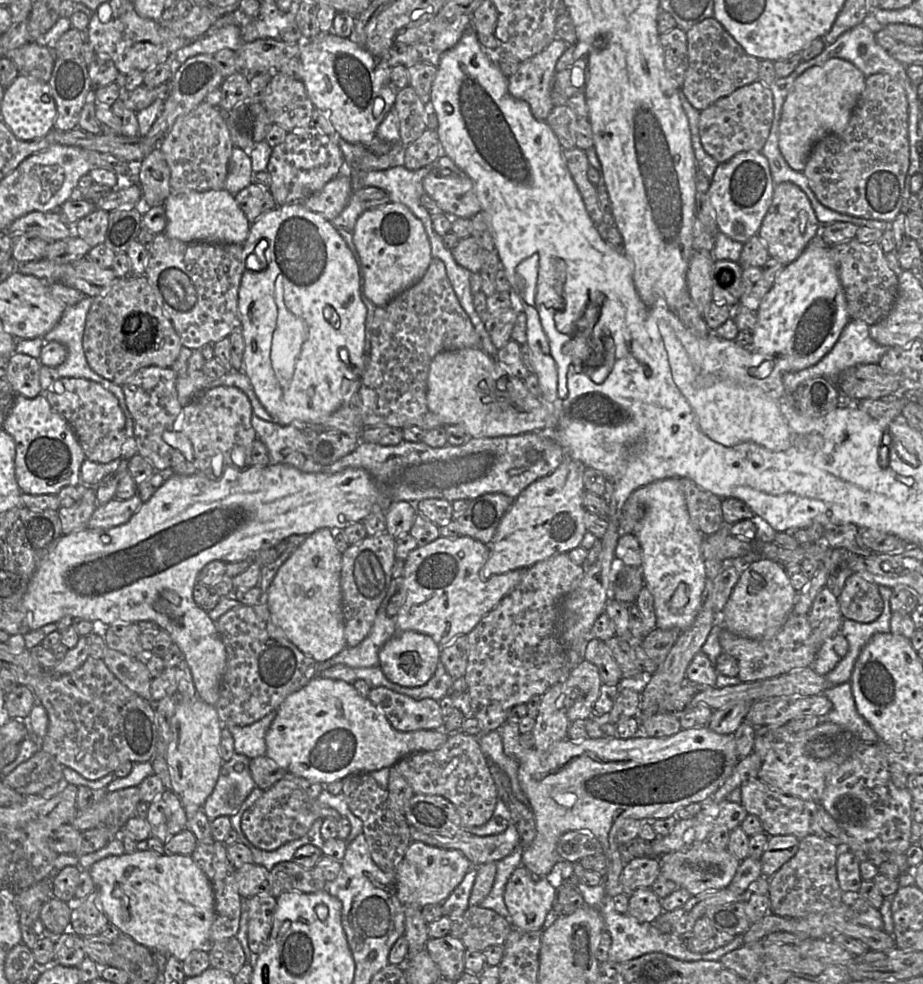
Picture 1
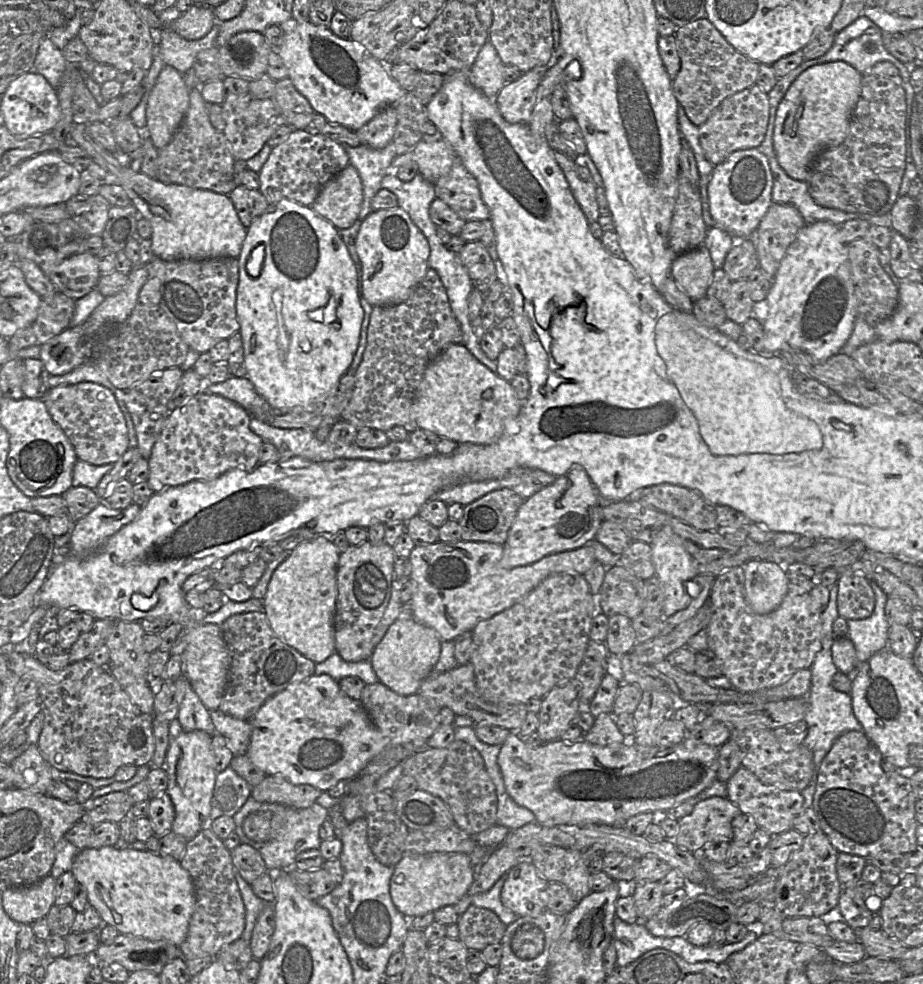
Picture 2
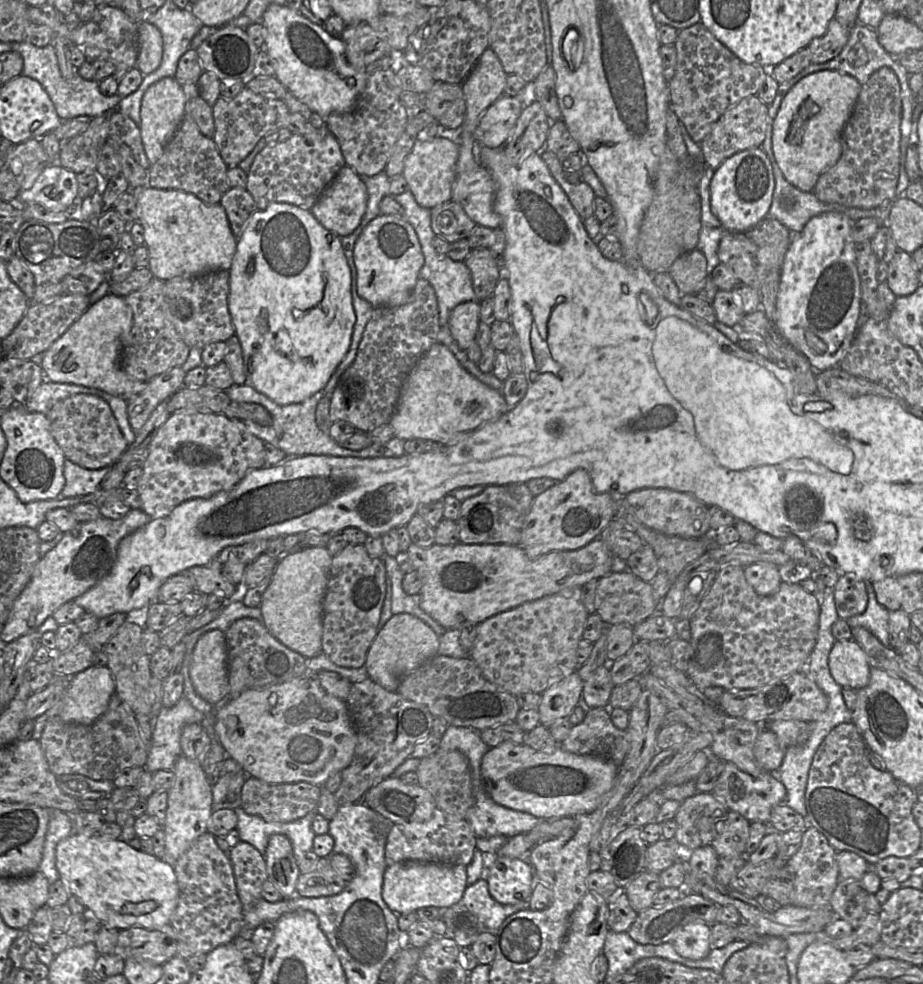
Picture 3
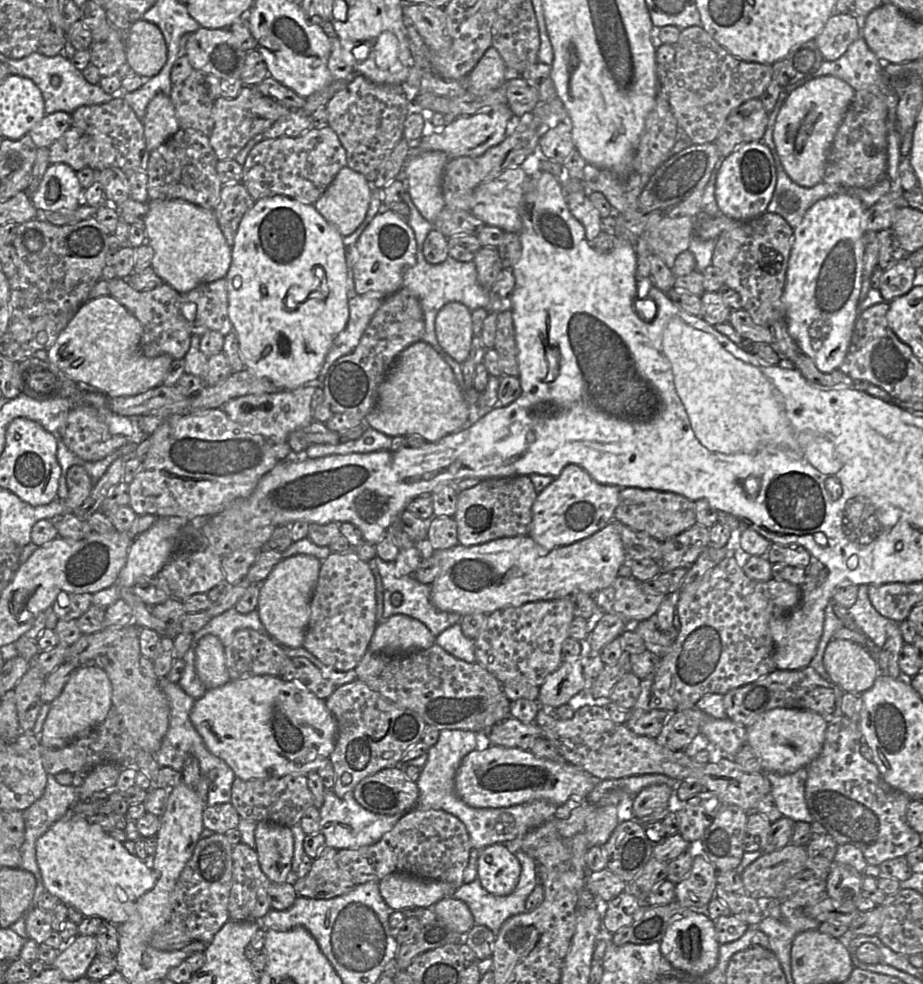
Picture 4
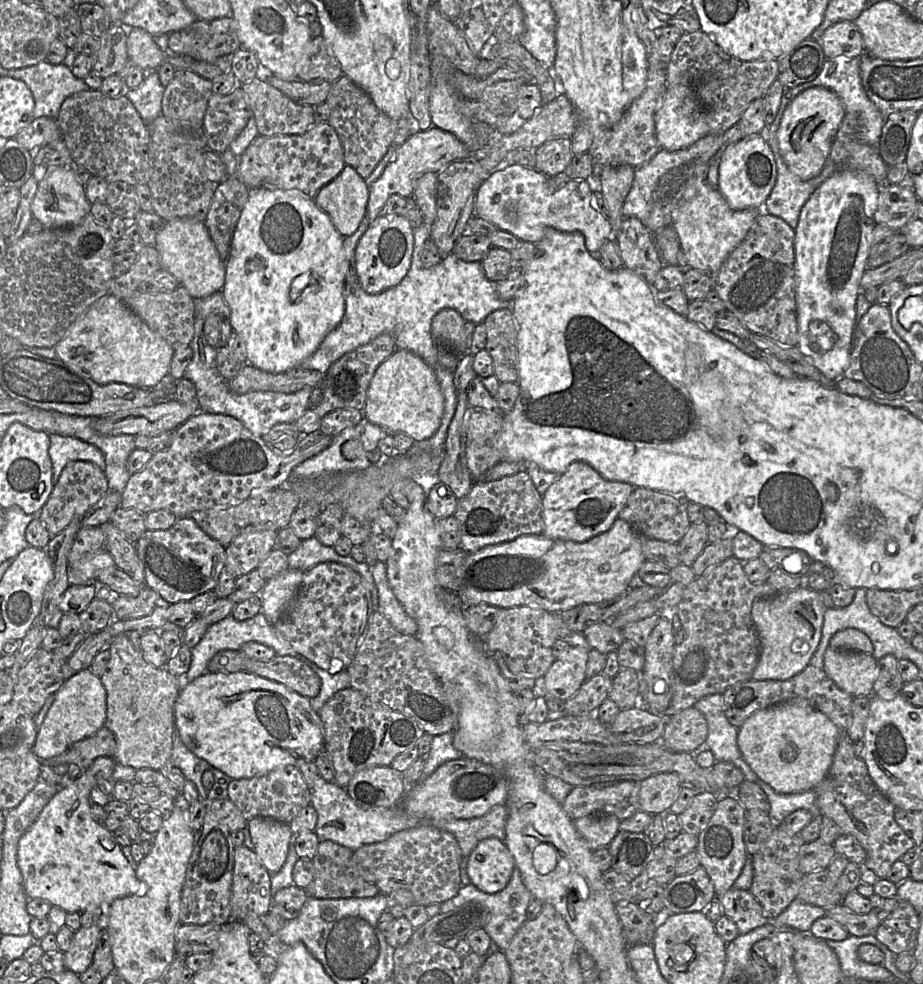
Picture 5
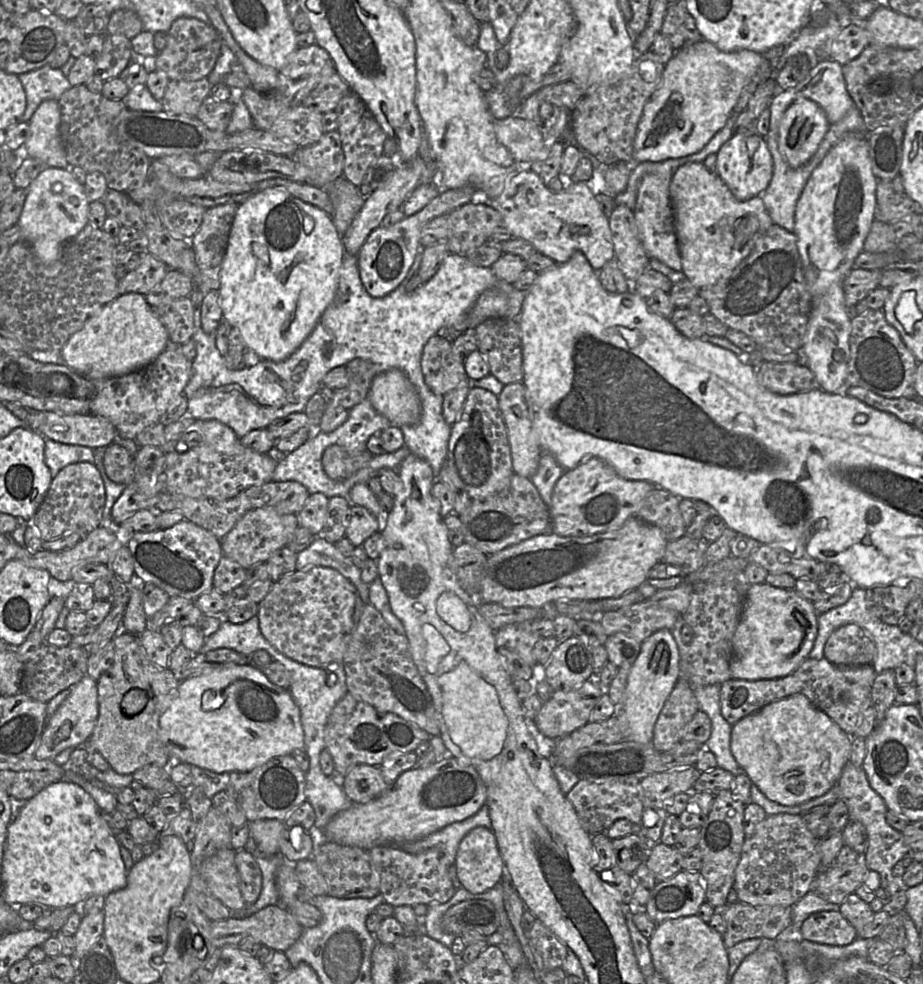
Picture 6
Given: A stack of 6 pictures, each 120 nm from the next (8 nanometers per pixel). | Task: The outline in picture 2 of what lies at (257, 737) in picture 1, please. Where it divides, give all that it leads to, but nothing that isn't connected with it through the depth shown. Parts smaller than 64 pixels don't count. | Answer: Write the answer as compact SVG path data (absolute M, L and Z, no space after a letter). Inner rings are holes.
M219 709L210 711L210 717L215 732L226 738L234 756L246 755L252 733L251 722L226 715Z

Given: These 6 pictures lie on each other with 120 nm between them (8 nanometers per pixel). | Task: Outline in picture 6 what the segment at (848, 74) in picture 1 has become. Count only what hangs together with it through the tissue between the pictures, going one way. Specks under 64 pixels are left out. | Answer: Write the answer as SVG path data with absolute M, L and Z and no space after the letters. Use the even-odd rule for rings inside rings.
M810 99L794 102L779 127L779 150L793 168L808 163L817 152L830 123L824 110Z

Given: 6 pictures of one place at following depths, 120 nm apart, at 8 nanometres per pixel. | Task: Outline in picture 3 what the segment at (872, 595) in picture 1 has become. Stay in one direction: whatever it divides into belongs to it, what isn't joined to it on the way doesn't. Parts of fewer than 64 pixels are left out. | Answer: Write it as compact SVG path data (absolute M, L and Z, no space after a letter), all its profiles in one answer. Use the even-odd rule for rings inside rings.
M841 575L833 588L838 617L848 619L862 614L867 607L868 595L864 581Z

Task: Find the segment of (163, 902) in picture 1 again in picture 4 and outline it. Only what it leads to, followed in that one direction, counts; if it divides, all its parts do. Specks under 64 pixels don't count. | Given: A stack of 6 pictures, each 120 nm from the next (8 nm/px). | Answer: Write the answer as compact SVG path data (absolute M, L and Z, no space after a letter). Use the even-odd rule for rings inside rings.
M71 808L36 842L36 861L46 891L58 897L61 903L75 907L84 917L99 917L114 925L127 921L134 913L136 900L154 887L157 874L151 869L152 859L153 856L149 855L145 860L131 855L123 843L112 838L97 826L91 825L87 818Z

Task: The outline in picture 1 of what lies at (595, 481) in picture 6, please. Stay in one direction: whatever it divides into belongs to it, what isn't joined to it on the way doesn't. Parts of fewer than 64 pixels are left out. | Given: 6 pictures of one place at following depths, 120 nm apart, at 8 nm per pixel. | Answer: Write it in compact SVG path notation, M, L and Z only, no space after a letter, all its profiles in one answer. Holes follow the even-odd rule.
M565 456L552 474L533 482L514 499L488 545L490 552L481 570L482 579L516 569L529 568L540 561L580 547L587 532L584 469L582 463Z

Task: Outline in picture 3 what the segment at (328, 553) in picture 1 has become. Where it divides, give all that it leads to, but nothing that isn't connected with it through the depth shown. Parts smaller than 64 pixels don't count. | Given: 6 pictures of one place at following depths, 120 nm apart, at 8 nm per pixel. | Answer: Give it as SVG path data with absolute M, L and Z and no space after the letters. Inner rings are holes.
M305 546L300 551L289 554L278 561L262 595L260 609L264 626L284 646L304 658L323 653L323 602L332 557L327 547L317 546Z

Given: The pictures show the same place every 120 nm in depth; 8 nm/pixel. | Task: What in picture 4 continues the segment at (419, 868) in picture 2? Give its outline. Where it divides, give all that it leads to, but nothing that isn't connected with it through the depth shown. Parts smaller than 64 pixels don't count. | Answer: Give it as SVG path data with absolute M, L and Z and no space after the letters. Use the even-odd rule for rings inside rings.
M394 872L379 882L379 892L391 908L428 908L443 898L452 897L457 888L448 882L425 880L406 873Z

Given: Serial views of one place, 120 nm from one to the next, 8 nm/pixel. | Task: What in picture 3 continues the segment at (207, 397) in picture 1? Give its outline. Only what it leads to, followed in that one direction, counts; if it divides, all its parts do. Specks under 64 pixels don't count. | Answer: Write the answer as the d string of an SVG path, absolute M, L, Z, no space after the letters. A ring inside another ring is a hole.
M172 413L150 442L148 457L142 465L143 472L136 487L141 499L140 509L150 519L166 516L186 500L208 498L217 492L230 490L250 470L266 465L264 442L250 433L242 420L217 413Z

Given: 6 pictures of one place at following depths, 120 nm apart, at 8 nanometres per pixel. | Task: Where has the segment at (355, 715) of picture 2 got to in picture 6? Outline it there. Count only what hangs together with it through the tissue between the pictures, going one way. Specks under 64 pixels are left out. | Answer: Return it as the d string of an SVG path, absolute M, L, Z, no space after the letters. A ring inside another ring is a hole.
M252 663L217 668L180 681L178 687L163 698L163 712L159 718L159 739L169 754L171 765L175 760L215 773L249 772L272 758L292 755L295 749L304 749L304 733L300 721L300 711L292 696L288 690L272 684L261 670Z

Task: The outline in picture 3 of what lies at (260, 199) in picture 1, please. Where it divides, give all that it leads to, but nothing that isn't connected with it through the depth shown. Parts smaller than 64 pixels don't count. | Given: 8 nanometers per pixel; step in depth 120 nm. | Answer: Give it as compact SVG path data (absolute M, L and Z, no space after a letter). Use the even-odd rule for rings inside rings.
M230 188L222 197L220 204L226 211L231 229L239 239L249 218L258 209L258 204L246 188Z

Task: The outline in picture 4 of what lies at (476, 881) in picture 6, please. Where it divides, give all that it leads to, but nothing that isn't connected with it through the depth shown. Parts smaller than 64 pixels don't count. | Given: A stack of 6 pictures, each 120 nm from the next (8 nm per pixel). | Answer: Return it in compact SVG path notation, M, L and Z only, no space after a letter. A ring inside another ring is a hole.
M496 843L480 850L477 879L489 893L497 896L511 894L519 881L521 864L504 844Z

